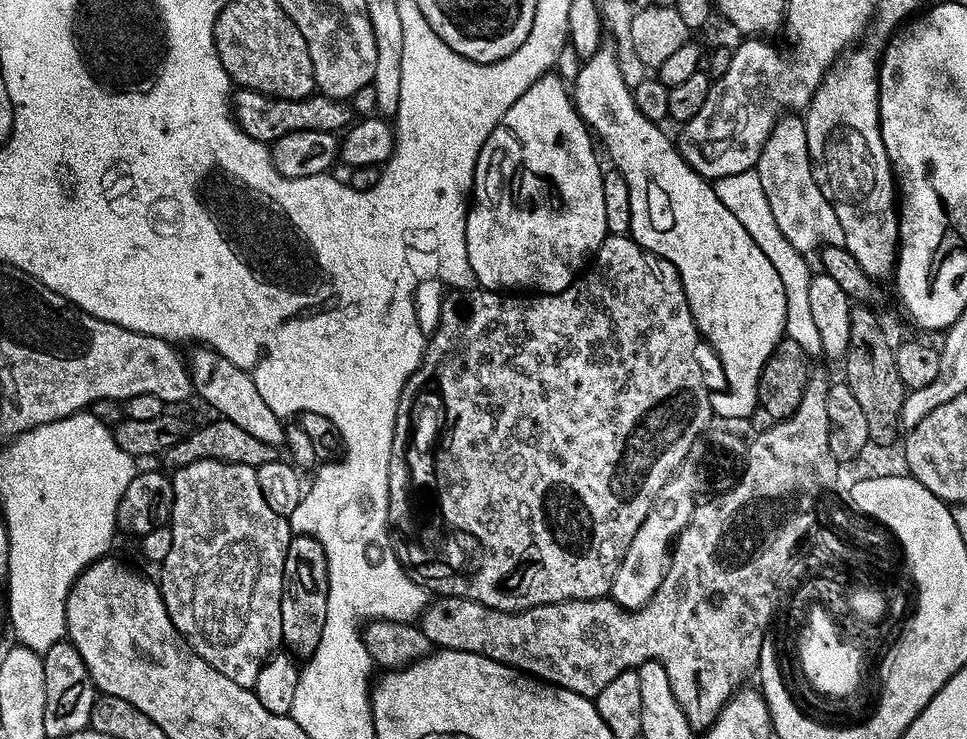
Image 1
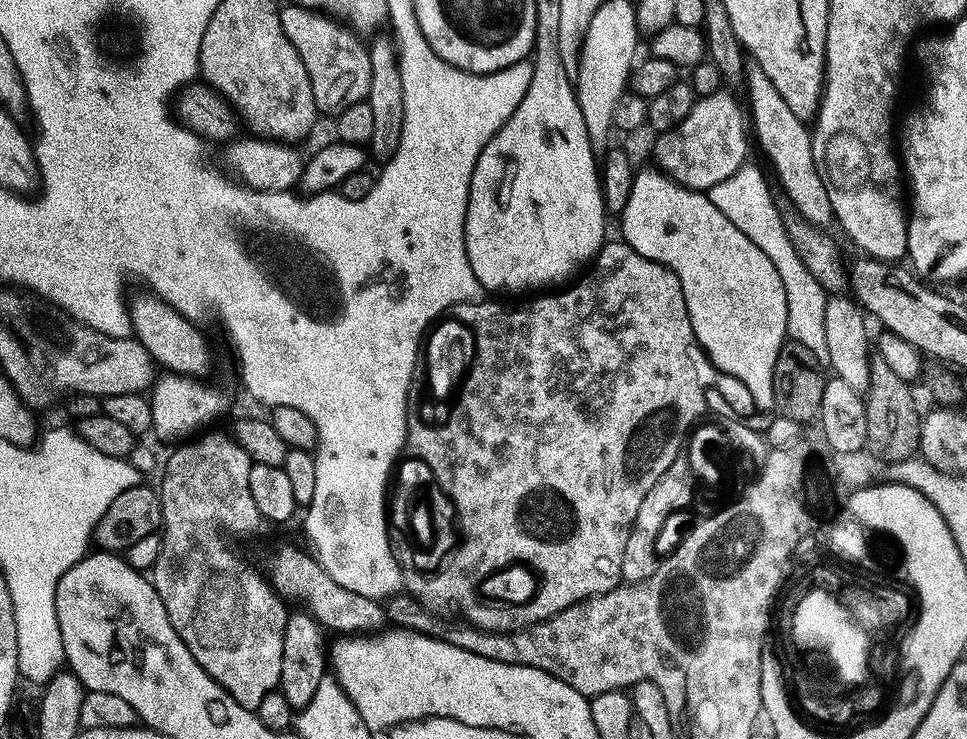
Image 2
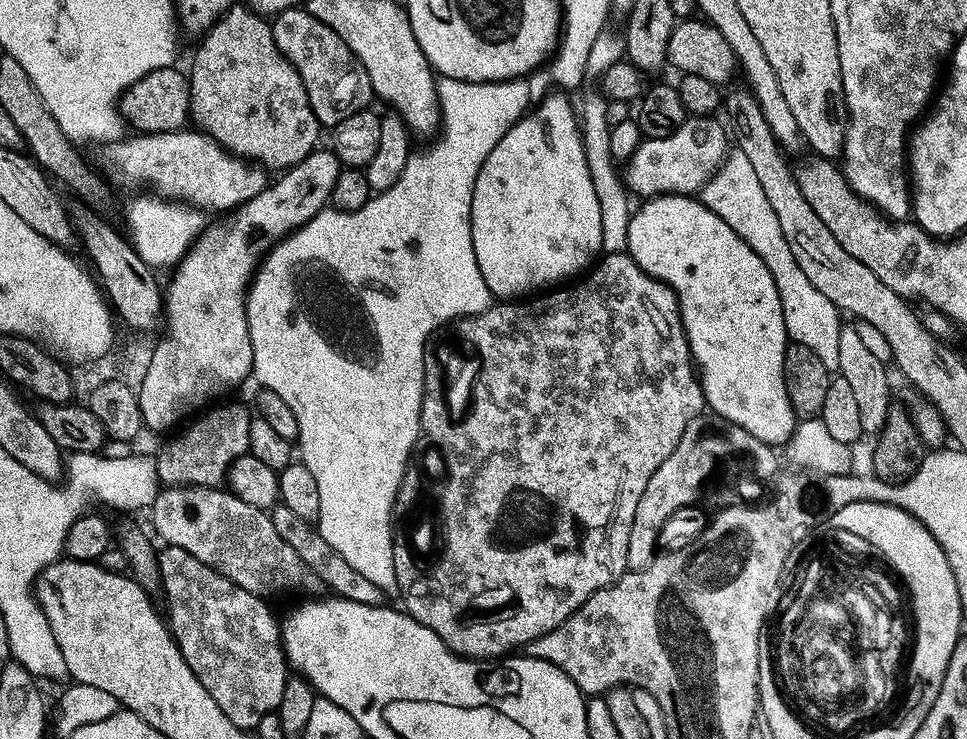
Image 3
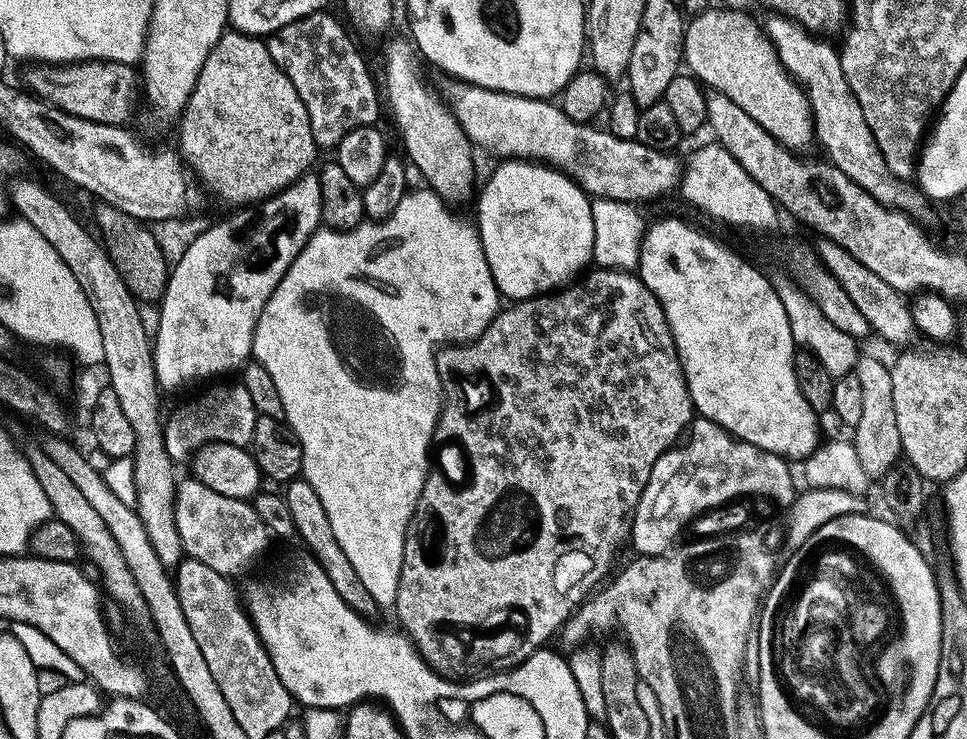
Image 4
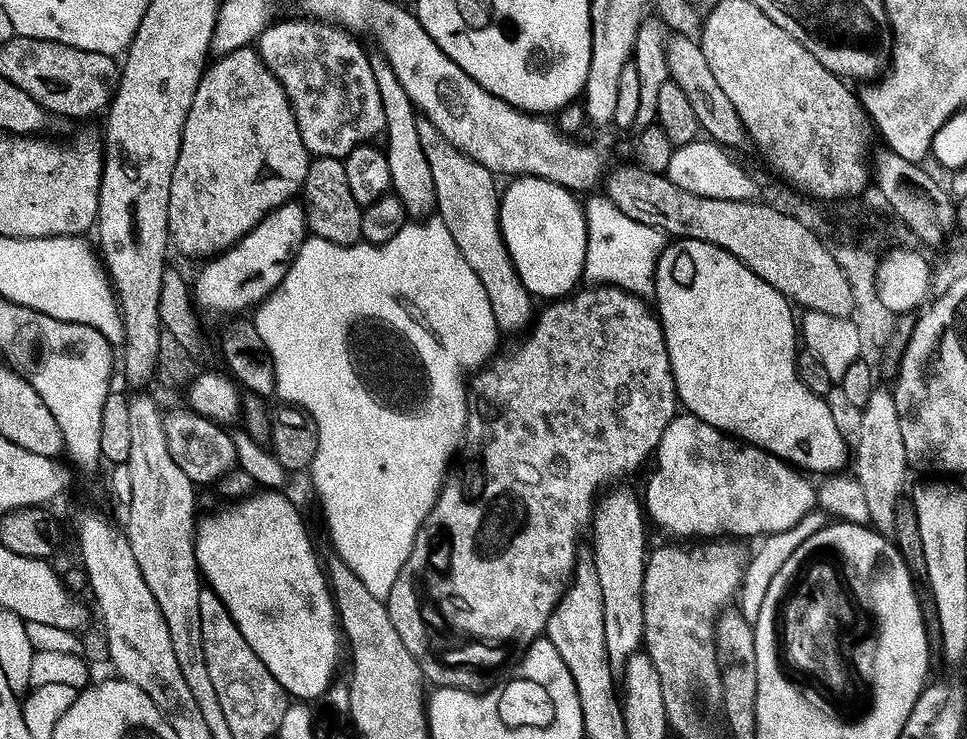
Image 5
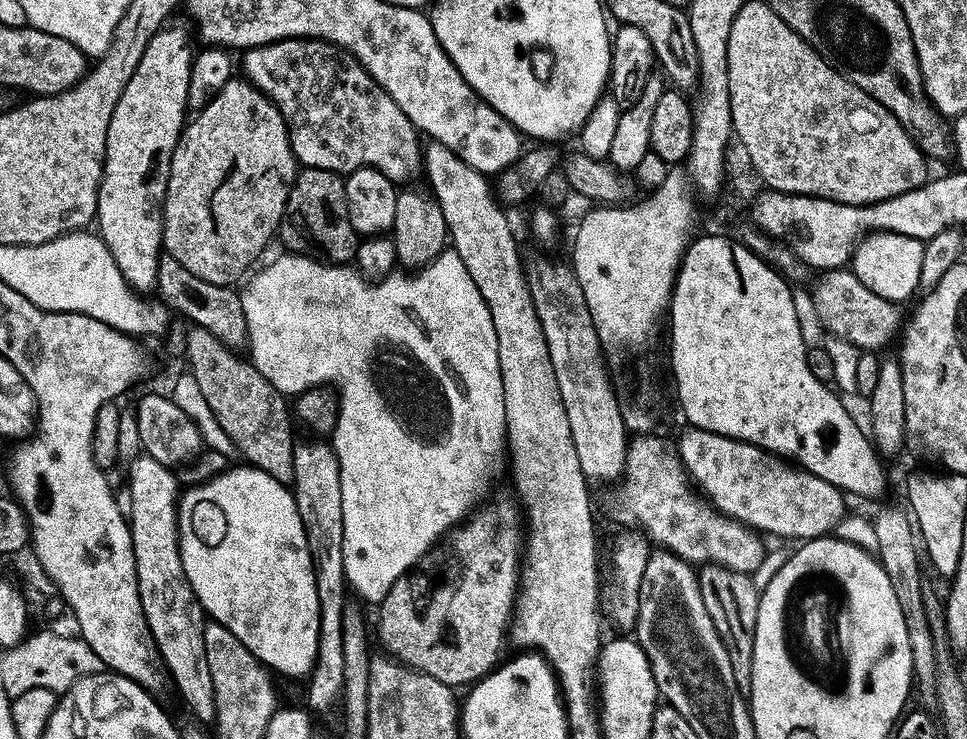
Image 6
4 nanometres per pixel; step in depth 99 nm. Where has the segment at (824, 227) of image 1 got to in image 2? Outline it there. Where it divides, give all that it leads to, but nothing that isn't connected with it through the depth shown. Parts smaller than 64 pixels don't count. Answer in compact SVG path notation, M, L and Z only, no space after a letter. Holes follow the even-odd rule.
M752 66L746 72L748 84L748 100L750 111L750 128L754 140L760 143L764 156L772 164L774 174L785 194L792 199L797 213L809 224L824 226L827 220L833 219L829 195L822 180L818 177L817 167L814 166L812 133L809 125L790 110L789 104L778 94L774 82L766 78L762 69Z

